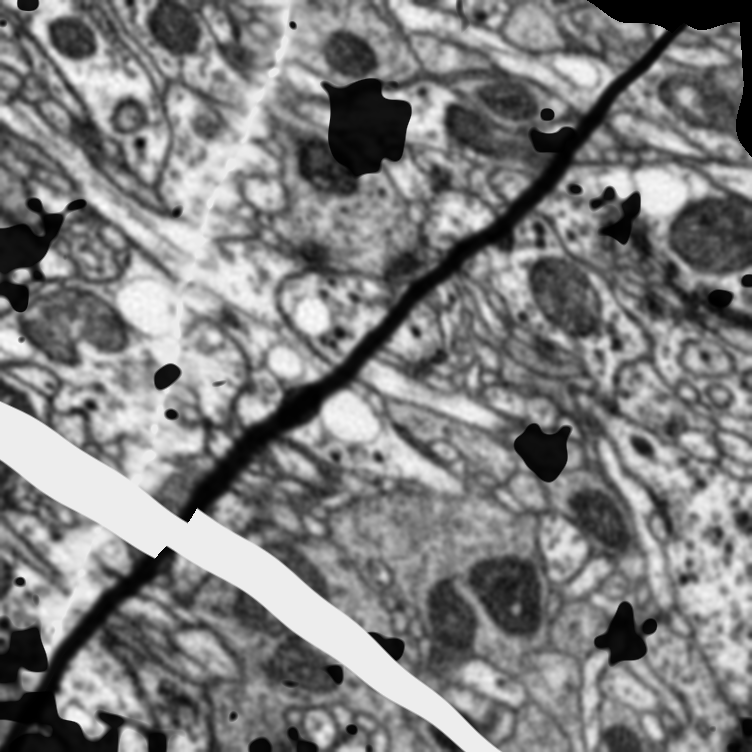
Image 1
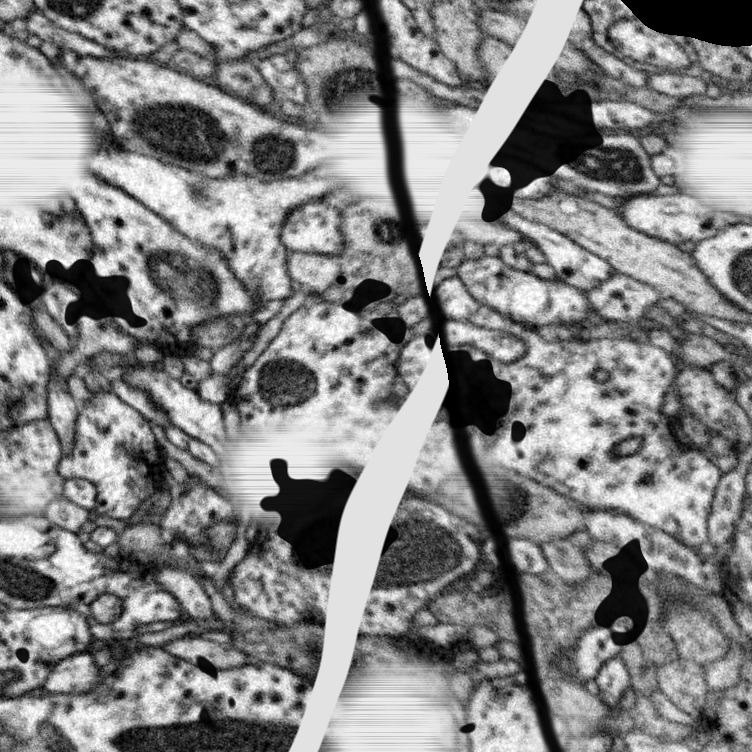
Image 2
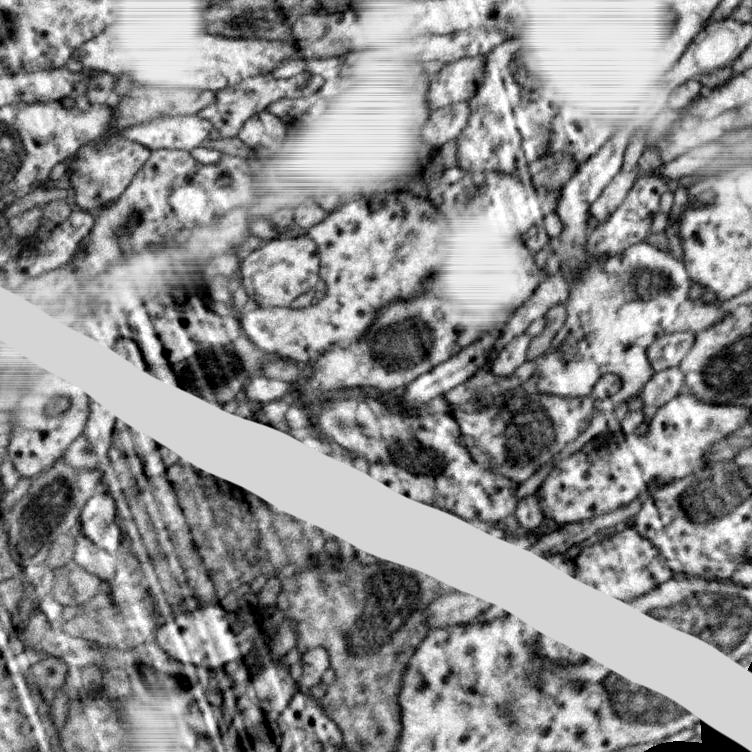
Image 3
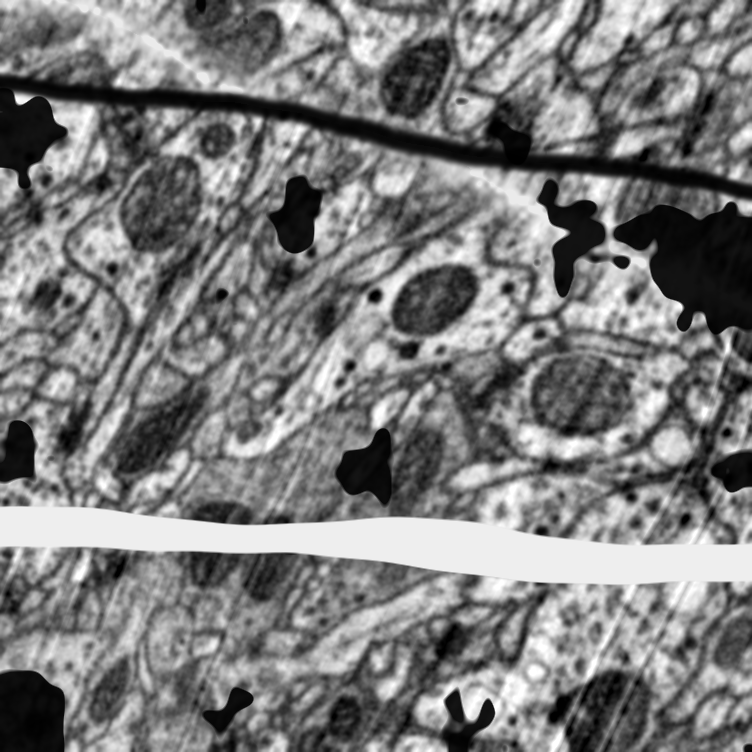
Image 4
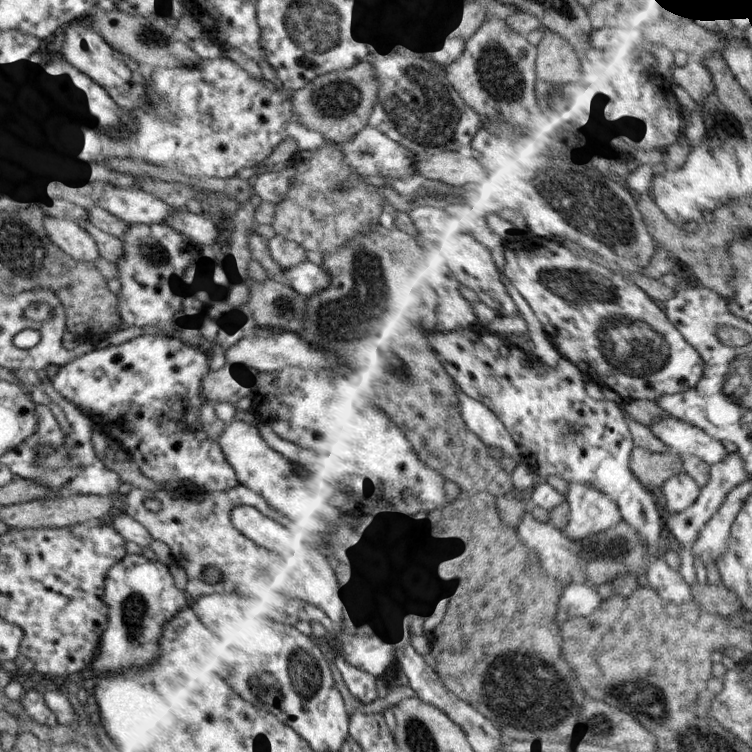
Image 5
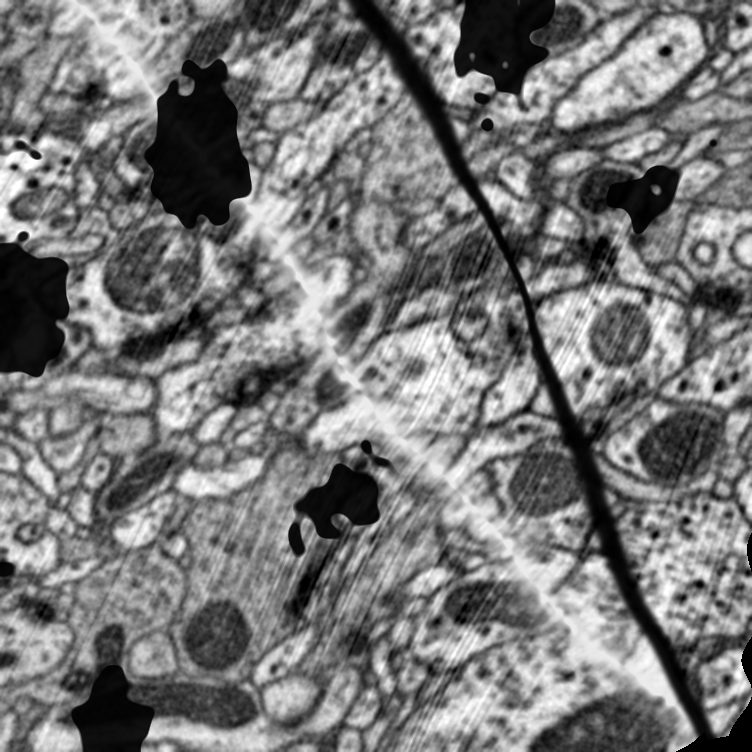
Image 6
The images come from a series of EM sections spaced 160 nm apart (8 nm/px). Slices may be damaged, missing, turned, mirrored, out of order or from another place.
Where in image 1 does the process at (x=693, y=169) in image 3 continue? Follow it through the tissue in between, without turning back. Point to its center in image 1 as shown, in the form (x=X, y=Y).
(x=53, y=208)

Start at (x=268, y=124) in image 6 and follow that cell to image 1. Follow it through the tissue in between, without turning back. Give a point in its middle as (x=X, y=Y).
(x=513, y=188)

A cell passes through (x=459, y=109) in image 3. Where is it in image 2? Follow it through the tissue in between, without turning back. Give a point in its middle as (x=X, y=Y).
(x=318, y=272)

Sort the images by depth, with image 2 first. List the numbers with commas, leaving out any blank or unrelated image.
2, 3, 1, 4, 6, 5

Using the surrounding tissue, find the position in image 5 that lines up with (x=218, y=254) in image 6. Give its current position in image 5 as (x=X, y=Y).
(x=565, y=315)

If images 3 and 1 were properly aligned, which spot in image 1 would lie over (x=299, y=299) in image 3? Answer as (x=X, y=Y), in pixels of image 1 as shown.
(x=387, y=350)

